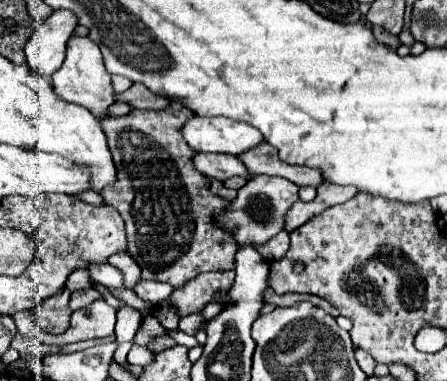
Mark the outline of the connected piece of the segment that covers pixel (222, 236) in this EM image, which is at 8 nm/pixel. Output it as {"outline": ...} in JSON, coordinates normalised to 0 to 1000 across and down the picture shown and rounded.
{"outline":[[[383,268],[369,289],[293,289],[284,304],[230,310],[226,331],[239,357],[244,394],[262,441],[262,472],[226,499],[226,514],[239,535],[266,551],[284,593],[289,667],[315,698],[320,735],[374,740],[387,756],[405,756],[432,724],[477,709],[521,709],[526,703],[526,656],[530,635],[512,604],[499,604],[481,583],[481,562],[508,541],[512,525],[472,504],[472,467],[454,462],[432,436],[432,409],[441,404],[418,383],[405,357],[409,320],[432,310],[432,294],[400,268]]]}

